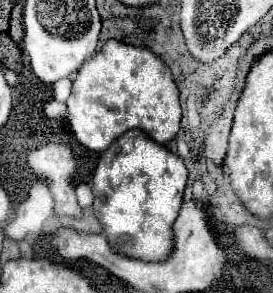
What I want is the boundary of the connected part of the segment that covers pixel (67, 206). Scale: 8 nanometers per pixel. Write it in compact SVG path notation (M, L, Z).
M63 144L41 146L39 150L31 152L29 164L39 178L49 180L49 188L55 198L55 214L71 218L81 216L81 208L73 192L75 160L71 148Z

